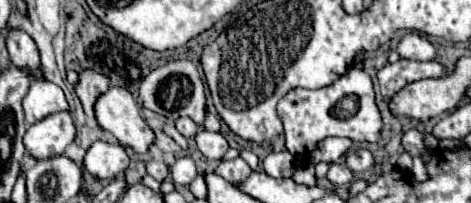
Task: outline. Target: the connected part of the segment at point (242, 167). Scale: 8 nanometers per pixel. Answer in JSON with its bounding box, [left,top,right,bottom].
[215,157,251,183]

